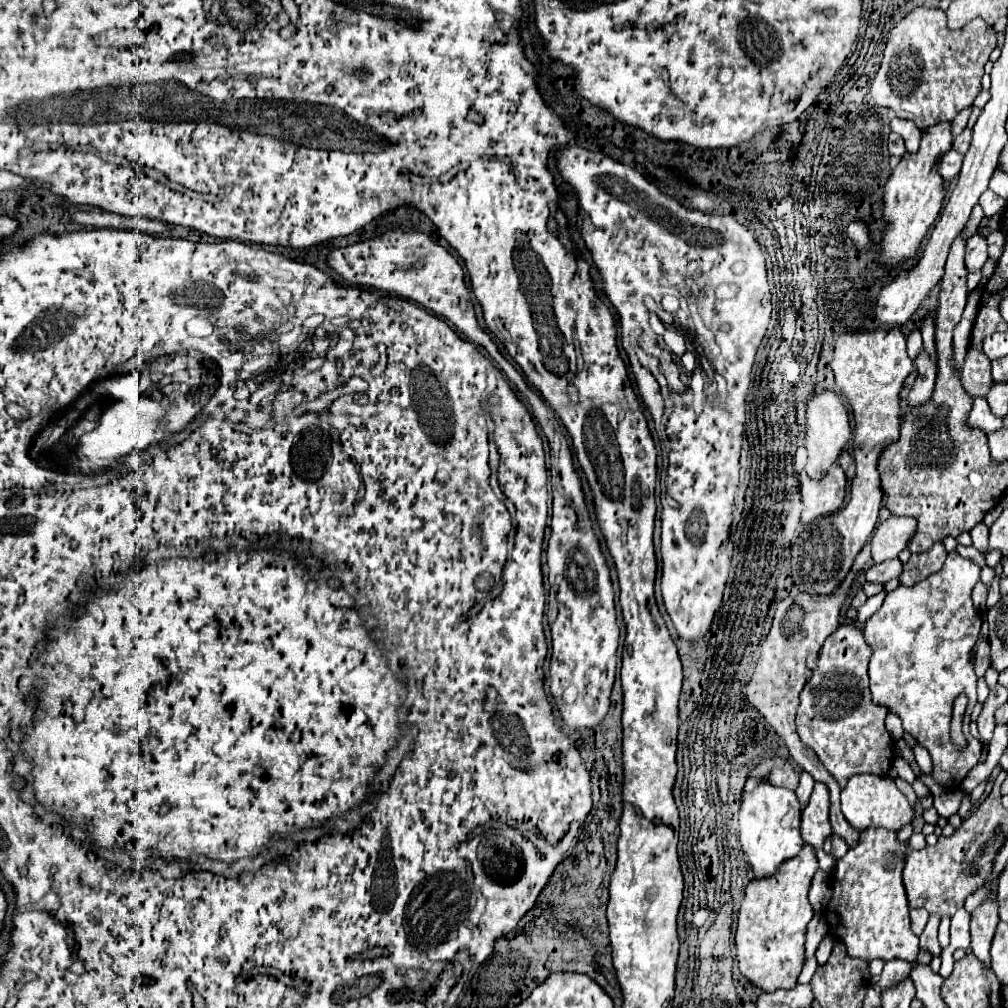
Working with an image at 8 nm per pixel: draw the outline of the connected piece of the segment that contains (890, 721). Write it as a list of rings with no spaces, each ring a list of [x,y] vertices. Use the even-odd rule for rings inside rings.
[[[890,712],[890,714],[886,716],[886,728],[888,728],[890,734],[894,736],[894,740],[900,740],[902,734],[904,734],[904,730],[902,730],[902,720],[900,720],[900,716],[894,714],[894,712]]]

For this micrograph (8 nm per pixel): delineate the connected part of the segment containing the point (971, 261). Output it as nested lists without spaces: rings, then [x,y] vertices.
[[[980,236],[970,238],[966,244],[966,268],[968,268],[968,272],[978,272],[986,260],[988,260],[986,240],[982,240]]]

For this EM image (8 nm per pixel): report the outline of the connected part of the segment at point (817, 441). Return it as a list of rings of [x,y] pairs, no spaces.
[[[824,390],[818,396],[812,394],[808,400],[808,430],[806,430],[806,450],[808,450],[808,462],[806,462],[806,474],[812,480],[820,480],[830,466],[834,466],[842,454],[842,450],[852,440],[852,428],[850,428],[850,416],[846,406],[842,404],[840,396],[832,390]]]

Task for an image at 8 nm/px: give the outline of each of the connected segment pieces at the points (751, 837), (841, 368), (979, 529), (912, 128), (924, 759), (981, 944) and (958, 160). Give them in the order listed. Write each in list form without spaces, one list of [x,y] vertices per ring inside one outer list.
[[[758,778],[756,788],[752,792],[744,792],[740,800],[740,844],[744,854],[748,856],[750,866],[754,868],[754,876],[770,876],[776,868],[796,856],[804,846],[800,834],[802,808],[796,798],[796,792],[784,786],[774,786],[764,778]]]
[[[900,328],[872,330],[862,334],[842,334],[836,340],[832,370],[836,386],[850,404],[856,420],[854,428],[854,462],[856,476],[852,480],[852,498],[846,508],[834,516],[824,516],[800,528],[792,544],[792,578],[800,590],[810,594],[828,594],[840,584],[854,558],[874,532],[882,506],[882,484],[878,460],[890,444],[900,438],[900,390],[906,376],[912,372],[912,360],[906,354],[906,336]]]
[[[976,524],[972,530],[970,530],[970,536],[974,540],[974,548],[984,552],[988,548],[988,526],[986,524]]]
[[[894,118],[890,126],[892,126],[892,132],[898,132],[904,138],[906,150],[916,150],[918,148],[918,144],[920,144],[920,128],[912,120]]]
[[[920,744],[914,746],[914,756],[916,756],[916,762],[918,762],[920,770],[930,774],[930,756],[928,756],[928,752],[924,748],[920,748]]]
[[[988,900],[984,902],[974,914],[972,914],[972,922],[970,922],[970,932],[972,932],[972,952],[974,956],[986,966],[990,968],[990,944],[992,944],[992,936],[998,924],[998,904],[994,904],[996,900]]]
[[[954,150],[946,152],[944,154],[944,180],[950,182],[954,176],[958,176],[960,168],[962,168],[962,156]]]

